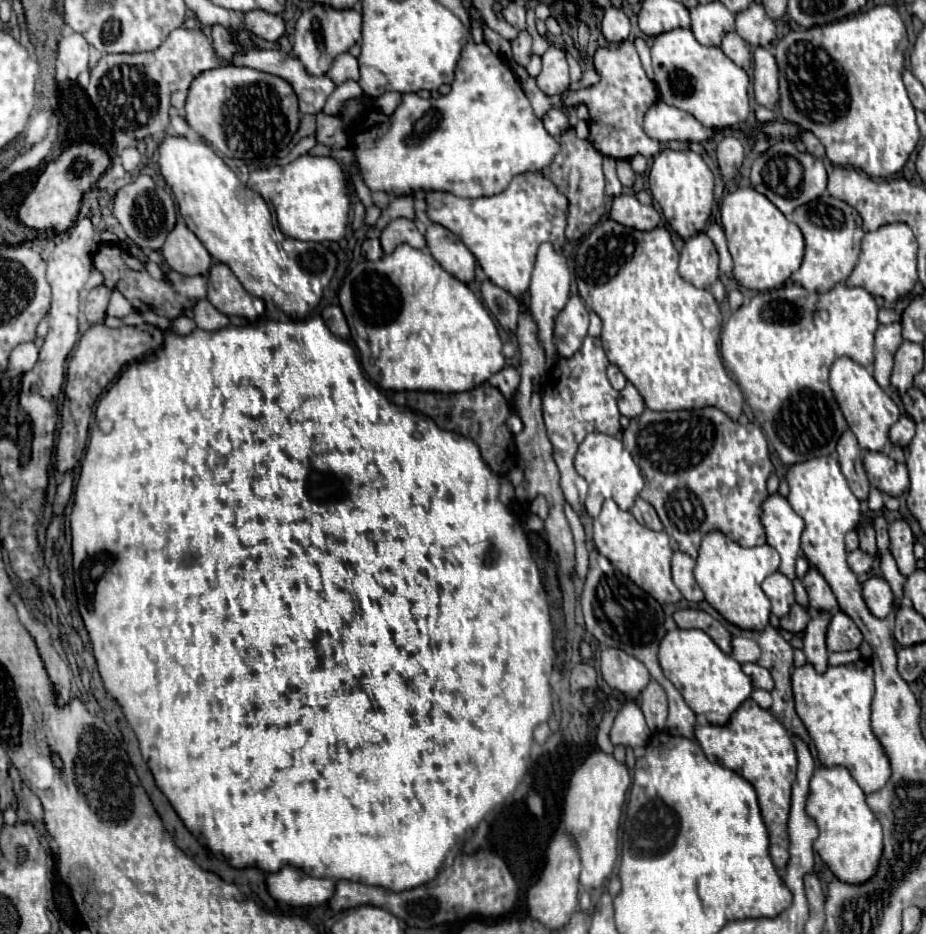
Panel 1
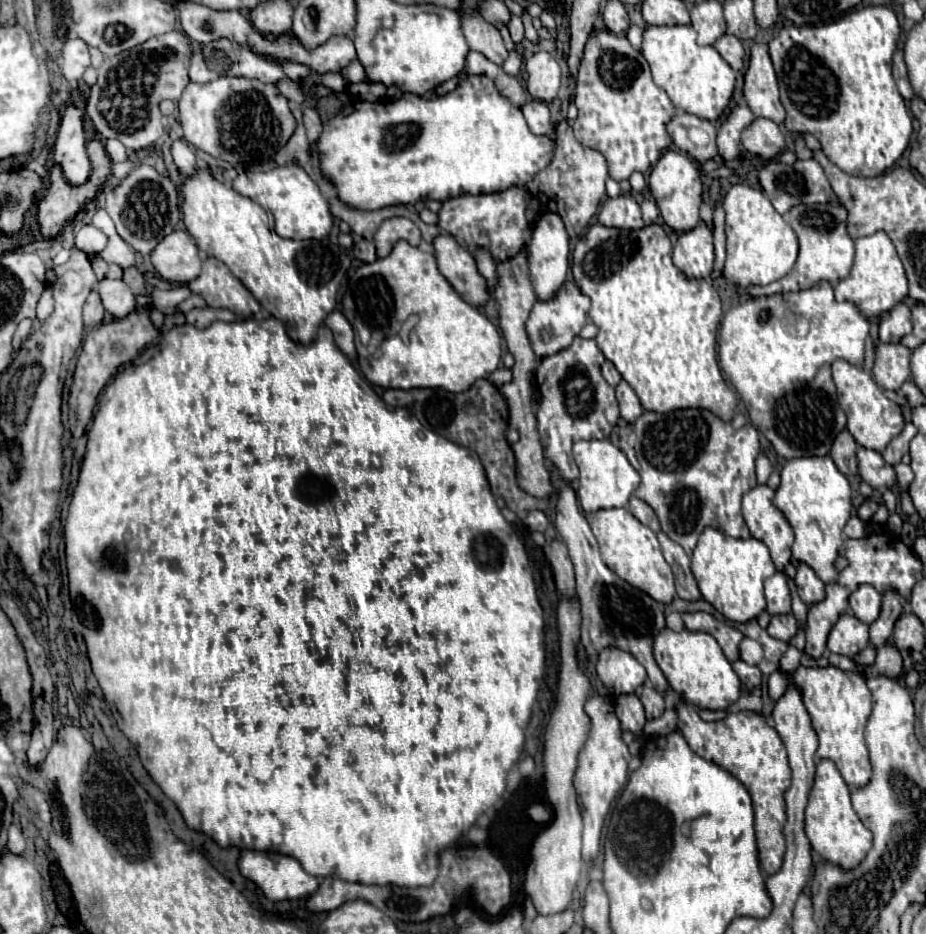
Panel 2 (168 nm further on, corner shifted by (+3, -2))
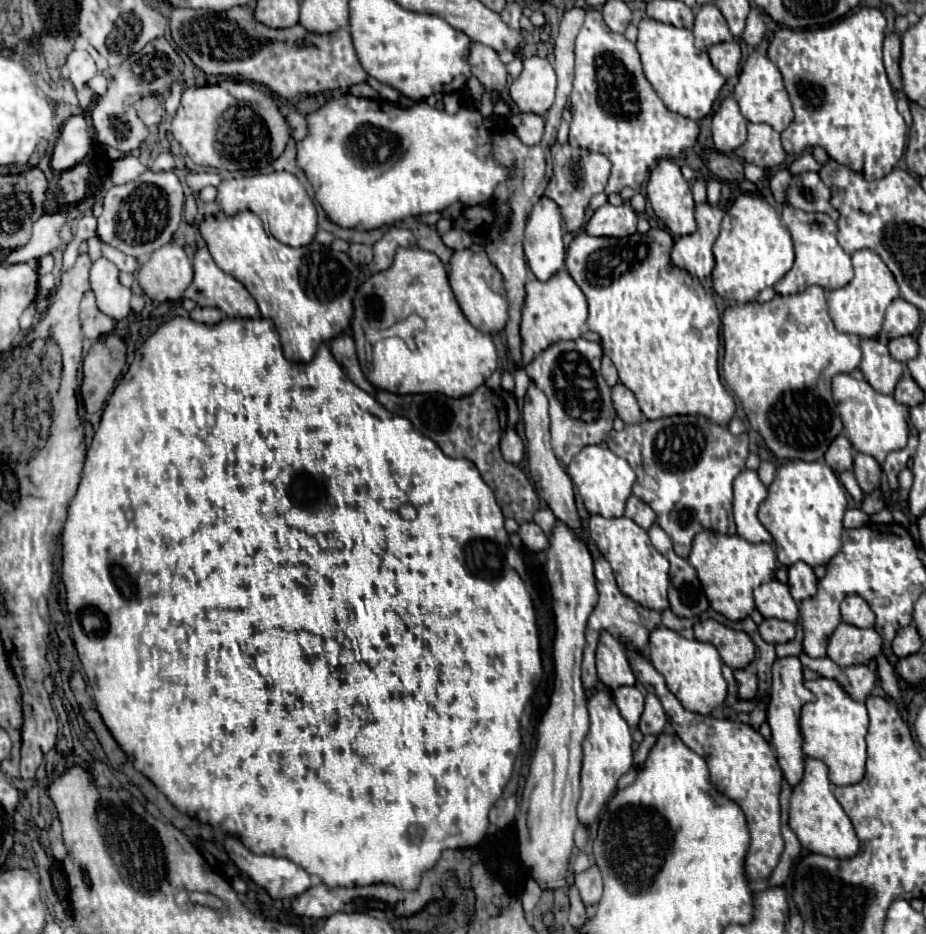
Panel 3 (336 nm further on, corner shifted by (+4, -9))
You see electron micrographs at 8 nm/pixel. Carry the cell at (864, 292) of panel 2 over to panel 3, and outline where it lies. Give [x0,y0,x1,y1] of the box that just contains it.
[827,250,899,338]

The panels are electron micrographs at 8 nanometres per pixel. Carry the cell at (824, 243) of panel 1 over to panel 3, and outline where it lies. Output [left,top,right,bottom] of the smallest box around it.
[773,204,853,296]

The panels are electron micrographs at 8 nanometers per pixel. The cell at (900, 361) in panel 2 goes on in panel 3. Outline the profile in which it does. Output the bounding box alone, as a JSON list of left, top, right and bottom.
[859,338,903,394]

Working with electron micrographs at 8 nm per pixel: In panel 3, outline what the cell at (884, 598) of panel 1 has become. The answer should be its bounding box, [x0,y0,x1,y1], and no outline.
[841,594,875,628]

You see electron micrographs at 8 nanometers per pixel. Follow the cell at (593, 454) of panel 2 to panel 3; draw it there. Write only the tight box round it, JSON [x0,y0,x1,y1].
[567,444,635,518]

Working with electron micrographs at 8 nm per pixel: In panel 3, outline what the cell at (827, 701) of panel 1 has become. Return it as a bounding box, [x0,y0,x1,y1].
[799,678,867,786]

